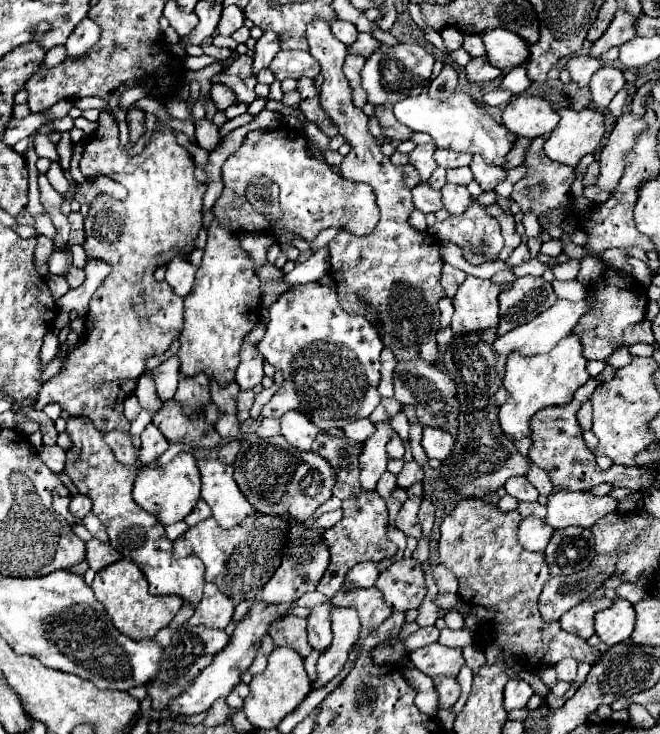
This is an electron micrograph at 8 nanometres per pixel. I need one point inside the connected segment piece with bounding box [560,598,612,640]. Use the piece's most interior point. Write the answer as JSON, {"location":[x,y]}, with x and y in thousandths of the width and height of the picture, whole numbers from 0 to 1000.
{"location":[877,845]}

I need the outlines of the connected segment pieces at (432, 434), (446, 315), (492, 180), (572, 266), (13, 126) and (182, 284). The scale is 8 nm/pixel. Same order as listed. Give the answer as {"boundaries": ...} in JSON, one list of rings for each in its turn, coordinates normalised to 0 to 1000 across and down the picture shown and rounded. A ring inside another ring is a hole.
{"boundaries":[[[[639,580],[639,610],[645,616],[648,624],[661,624],[661,627],[673,627],[688,605],[688,597],[679,586],[670,583],[648,583]]],[[[670,406],[664,411],[664,420],[667,420],[667,447],[673,450],[673,447],[682,444],[682,433],[685,433],[685,425],[688,425],[682,406]]],[[[727,210],[715,213],[712,232],[718,234],[718,245],[727,251],[727,256],[730,256],[733,262],[748,259],[748,253],[752,253],[755,248],[767,245],[767,232],[761,232],[761,229],[752,229],[752,226],[739,223]]],[[[861,354],[858,360],[845,360],[845,362],[839,362],[836,371],[839,379],[845,379],[845,381],[867,381],[867,379],[873,379],[876,365],[879,365],[877,354]]],[[[45,155],[45,158],[36,161],[36,163],[18,161],[18,163],[12,166],[12,174],[6,174],[6,196],[21,199],[27,191],[33,191],[33,188],[39,188],[39,185],[48,185],[48,183],[58,177],[58,172],[64,172],[64,169],[70,169],[70,166],[73,166],[73,163],[61,161],[58,155]]],[[[267,349],[252,360],[252,384],[264,392],[270,403],[282,403],[288,398],[294,373],[297,373],[297,362],[282,357],[279,351]]]]}

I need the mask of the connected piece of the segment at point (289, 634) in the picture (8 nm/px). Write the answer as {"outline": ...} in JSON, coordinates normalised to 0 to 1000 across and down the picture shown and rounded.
{"outline":[[[433,837],[430,842],[409,850],[406,864],[412,866],[418,880],[439,880],[445,883],[458,896],[464,896],[473,886],[464,869],[464,845]]]}

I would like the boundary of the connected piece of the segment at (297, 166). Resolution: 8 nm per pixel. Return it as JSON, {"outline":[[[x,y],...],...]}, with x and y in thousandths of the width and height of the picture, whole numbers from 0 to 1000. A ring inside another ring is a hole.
{"outline":[[[400,174],[376,180],[367,199],[339,221],[336,245],[339,262],[324,278],[324,294],[333,297],[336,308],[352,316],[436,313],[445,322],[473,330],[485,313],[500,308],[524,311],[539,322],[555,322],[573,302],[573,281],[564,256],[558,256],[558,251],[521,245],[503,232],[497,221],[482,218],[470,210],[461,185],[433,174]],[[394,243],[406,243],[421,256],[427,297],[415,305],[406,302],[394,289],[388,289],[373,270],[373,253]],[[485,251],[491,251],[491,264],[485,259]]]}

